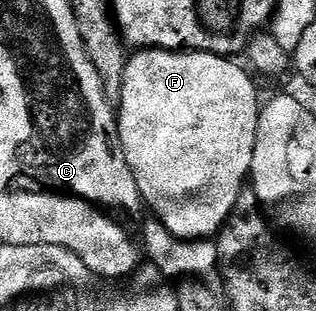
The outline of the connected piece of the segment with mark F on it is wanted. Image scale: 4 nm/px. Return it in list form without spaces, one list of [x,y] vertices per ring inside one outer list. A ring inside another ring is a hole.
[[[142,49],[134,52],[125,62],[123,91],[117,113],[117,130],[121,136],[121,154],[135,175],[142,202],[147,206],[148,212],[150,209],[154,213],[152,216],[160,221],[171,235],[186,242],[200,242],[200,237],[216,238],[227,218],[233,214],[233,208],[239,199],[241,190],[247,185],[251,159],[255,151],[255,135],[257,134],[257,120],[261,114],[261,105],[259,100],[257,101],[257,89],[253,86],[252,79],[236,65],[237,63],[236,60],[220,57],[214,53],[175,49]]]

